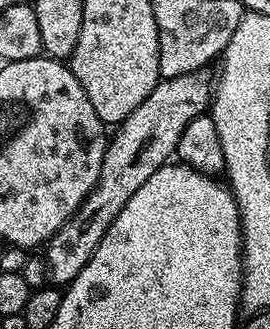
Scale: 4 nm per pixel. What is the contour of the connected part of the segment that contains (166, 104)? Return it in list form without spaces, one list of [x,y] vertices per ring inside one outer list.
[[[208,70],[195,73],[183,73],[183,77],[161,79],[147,93],[147,101],[124,119],[116,128],[117,136],[108,140],[103,157],[103,169],[99,173],[99,181],[95,189],[79,205],[79,209],[62,227],[44,244],[43,258],[49,270],[49,283],[68,285],[83,273],[83,265],[91,261],[95,249],[99,249],[99,241],[103,241],[103,233],[111,229],[111,221],[119,217],[119,209],[131,201],[131,196],[143,181],[151,178],[166,163],[176,156],[179,137],[183,137],[183,129],[195,117],[206,114],[210,110],[214,84]]]

